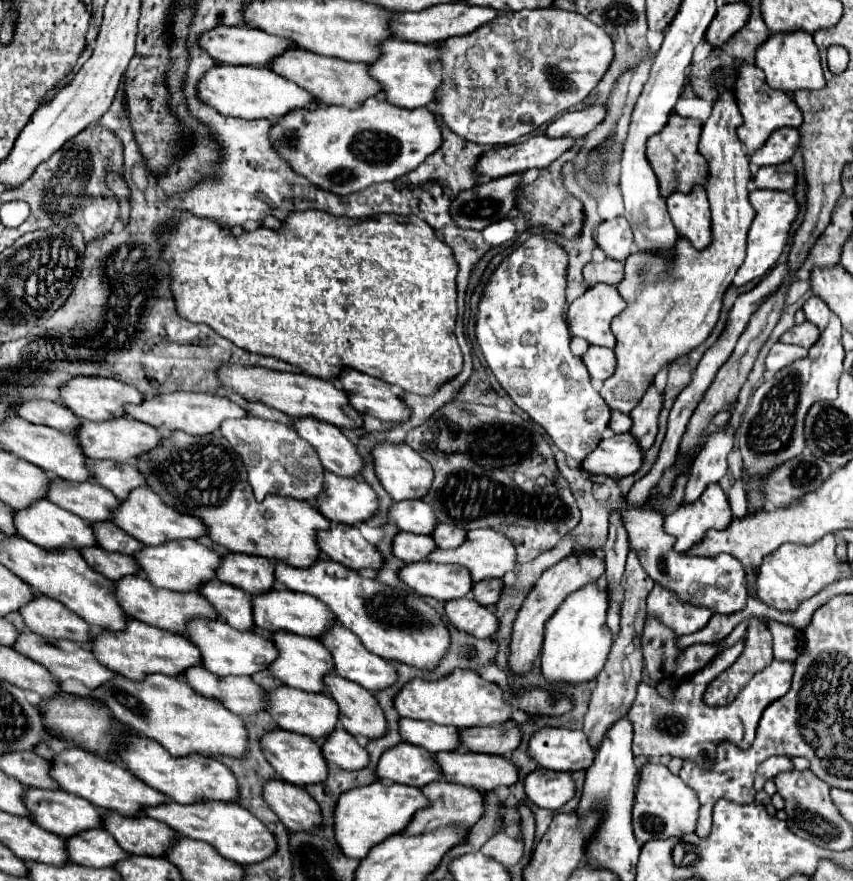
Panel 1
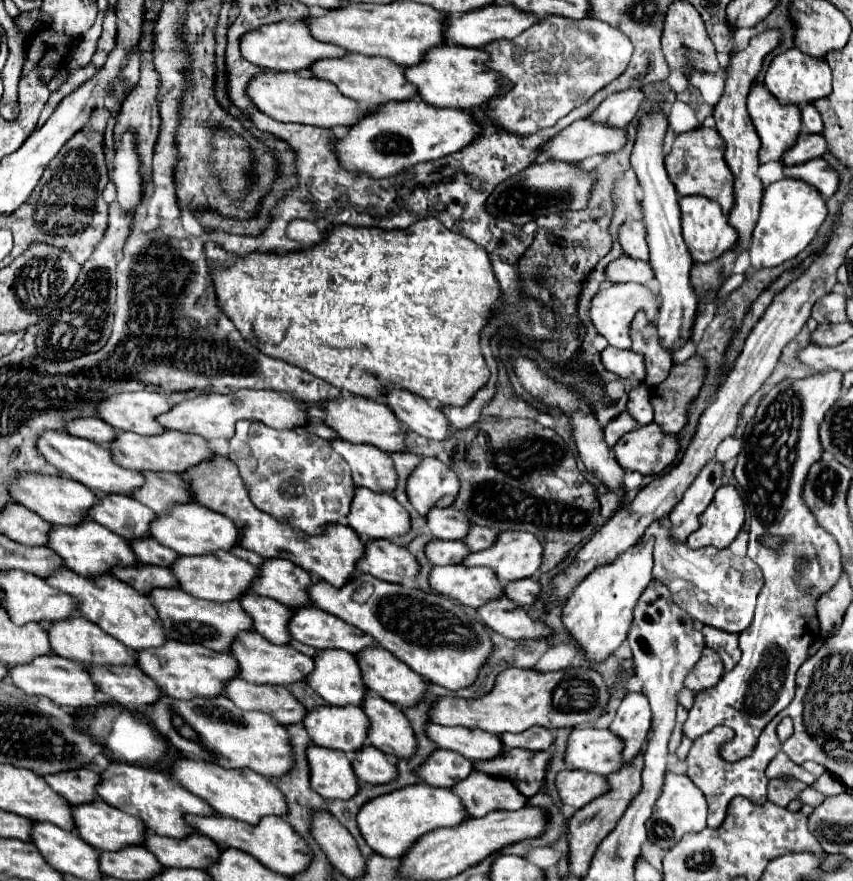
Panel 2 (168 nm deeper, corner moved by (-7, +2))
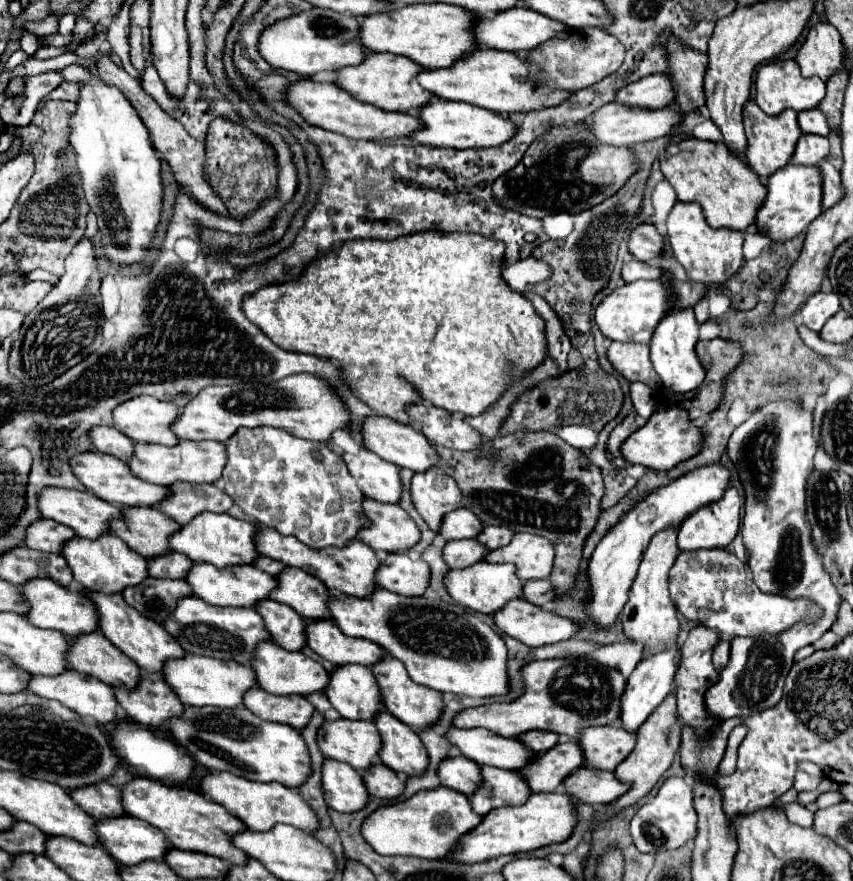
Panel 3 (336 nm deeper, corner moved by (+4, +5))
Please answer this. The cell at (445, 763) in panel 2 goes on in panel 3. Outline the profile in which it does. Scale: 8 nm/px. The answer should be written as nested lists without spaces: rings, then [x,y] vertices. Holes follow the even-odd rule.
[[[456,756],[454,760],[446,760],[446,764],[438,768],[438,776],[444,786],[450,786],[452,790],[458,790],[466,796],[472,796],[482,784],[480,764],[476,764],[466,756]]]

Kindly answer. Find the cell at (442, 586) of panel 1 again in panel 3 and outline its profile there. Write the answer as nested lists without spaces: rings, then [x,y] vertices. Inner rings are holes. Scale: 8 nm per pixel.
[[[478,562],[470,568],[462,570],[450,570],[444,578],[448,594],[458,602],[464,604],[480,614],[492,616],[494,612],[502,610],[510,600],[522,598],[522,588],[524,582],[516,576],[516,566],[514,564],[488,564],[488,562]]]

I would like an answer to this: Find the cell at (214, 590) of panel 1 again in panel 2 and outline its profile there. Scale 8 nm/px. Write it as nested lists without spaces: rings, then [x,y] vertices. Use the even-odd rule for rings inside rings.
[[[251,591],[241,595],[239,599],[243,611],[253,619],[253,629],[271,643],[289,643],[291,635],[285,631],[285,619],[289,619],[291,609],[285,607],[283,603],[271,599],[271,597],[261,597]]]

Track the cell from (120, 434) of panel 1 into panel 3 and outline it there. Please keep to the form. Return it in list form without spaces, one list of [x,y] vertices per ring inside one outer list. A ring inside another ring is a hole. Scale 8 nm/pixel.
[[[180,440],[174,448],[160,446],[160,444],[136,444],[134,460],[128,462],[134,468],[134,474],[146,482],[172,486],[176,482],[190,482],[190,484],[212,484],[222,476],[226,466],[226,446],[222,442],[188,442]]]

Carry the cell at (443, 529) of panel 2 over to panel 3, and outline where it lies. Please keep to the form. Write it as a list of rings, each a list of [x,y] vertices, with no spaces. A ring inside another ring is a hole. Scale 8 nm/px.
[[[458,508],[458,510],[450,512],[448,516],[444,516],[440,536],[444,540],[476,538],[482,532],[482,528],[484,528],[484,524],[478,516],[474,516],[474,512],[470,512],[468,508]]]

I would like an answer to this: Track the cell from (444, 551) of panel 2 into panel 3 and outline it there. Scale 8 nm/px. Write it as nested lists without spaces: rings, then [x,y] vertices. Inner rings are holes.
[[[450,540],[444,546],[444,562],[450,568],[468,568],[488,556],[486,546],[474,540]]]

